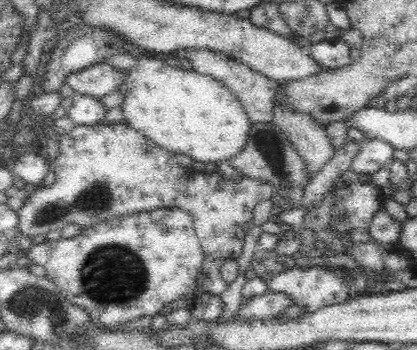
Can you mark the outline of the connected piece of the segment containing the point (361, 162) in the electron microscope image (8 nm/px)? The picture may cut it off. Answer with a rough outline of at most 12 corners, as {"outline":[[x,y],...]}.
{"outline":[[366,139],[351,170],[372,175],[395,157],[391,144]]}

